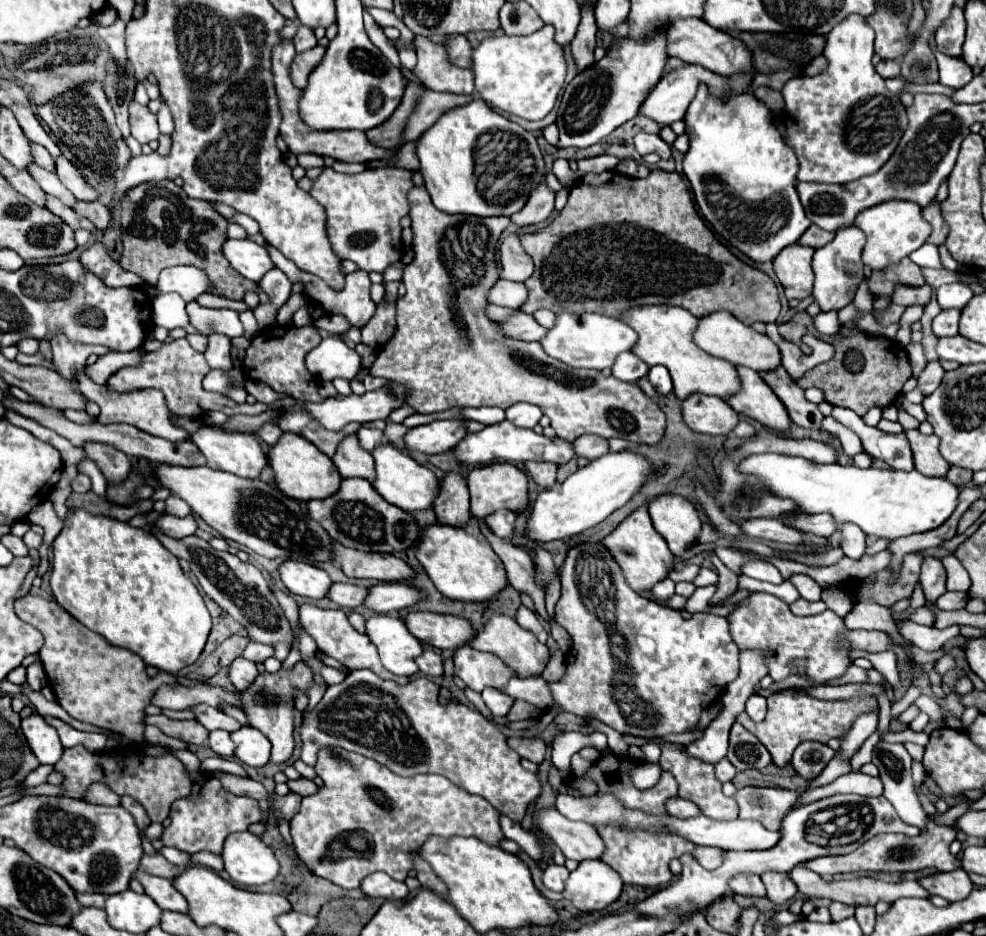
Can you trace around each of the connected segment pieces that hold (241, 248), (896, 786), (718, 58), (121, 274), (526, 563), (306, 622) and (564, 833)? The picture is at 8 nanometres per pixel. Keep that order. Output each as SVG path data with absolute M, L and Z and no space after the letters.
M226 240L222 252L230 266L240 272L244 278L258 282L268 270L274 268L268 252L264 246L252 240Z
M878 742L874 748L872 762L880 770L880 778L884 782L884 796L896 808L898 816L906 824L914 824L924 832L926 812L922 810L912 786L912 758L906 748L902 744Z
M678 18L678 22L670 22L670 26L666 26L666 34L668 34L666 52L672 58L680 58L682 62L704 66L712 72L726 74L726 76L736 72L754 72L752 54L746 50L746 46L740 40L730 38L726 32L712 28L702 18Z
M100 242L92 244L90 248L86 248L82 252L82 256L80 256L80 262L90 274L98 276L110 288L122 288L122 286L140 288L144 284L140 276L122 270L122 266L108 256L106 248Z
M480 520L480 528L482 528L484 536L488 538L490 546L494 548L494 552L504 562L510 586L514 586L520 594L528 594L534 602L536 614L542 616L542 620L550 622L550 616L544 608L544 586L538 586L538 582L534 582L534 560L530 558L530 554L522 548L516 548L516 546L508 544L506 540L494 536L482 520Z
M300 604L300 622L302 622L304 630L316 640L318 650L322 650L328 656L340 660L350 670L368 668L368 670L376 672L380 678L384 678L384 680L394 680L398 684L408 684L410 682L410 678L396 676L396 674L388 672L382 666L382 662L378 658L378 652L376 652L376 646L370 642L370 638L366 634L360 634L350 626L350 622L348 622L348 618L346 618L346 614L342 610L324 610L324 608L318 608L318 606L312 606L312 604Z
M534 808L534 818L538 828L554 840L554 844L562 850L566 858L572 860L598 860L606 846L598 834L598 830L586 822L572 822L564 818L558 810L538 810Z

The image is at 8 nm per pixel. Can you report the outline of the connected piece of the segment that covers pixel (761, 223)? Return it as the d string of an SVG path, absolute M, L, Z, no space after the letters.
M706 86L698 88L686 116L686 134L690 134L690 150L684 156L684 174L690 180L694 200L704 220L734 248L754 262L772 260L782 248L798 242L798 238L812 224L800 204L796 192L798 158L792 148L784 146L778 128L772 122L766 104L756 100L750 92L720 100L708 94Z

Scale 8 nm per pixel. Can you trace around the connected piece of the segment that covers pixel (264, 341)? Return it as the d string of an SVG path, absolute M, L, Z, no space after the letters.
M270 326L262 330L246 350L246 360L242 364L242 372L248 380L264 382L278 394L288 394L300 402L322 402L324 398L318 394L318 380L308 372L304 358L306 354L320 344L320 336L312 326L304 328L288 328L288 326Z

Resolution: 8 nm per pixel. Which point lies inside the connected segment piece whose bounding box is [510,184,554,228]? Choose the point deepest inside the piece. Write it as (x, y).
(540, 205)

